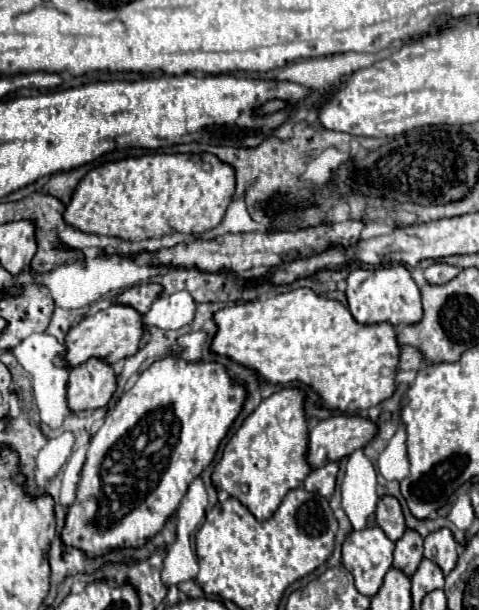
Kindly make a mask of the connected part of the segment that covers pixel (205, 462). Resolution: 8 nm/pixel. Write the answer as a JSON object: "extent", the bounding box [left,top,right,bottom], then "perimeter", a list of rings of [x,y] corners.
{"extent":[63,356,245,558],"perimeter":[[[165,356],[145,368],[133,388],[127,390],[113,412],[105,416],[103,426],[89,444],[77,498],[67,512],[63,530],[65,546],[79,548],[91,558],[119,546],[143,546],[145,540],[155,536],[167,518],[175,514],[187,486],[211,464],[221,440],[241,412],[245,396],[245,384],[235,382],[219,362],[191,362],[177,356]]]}

